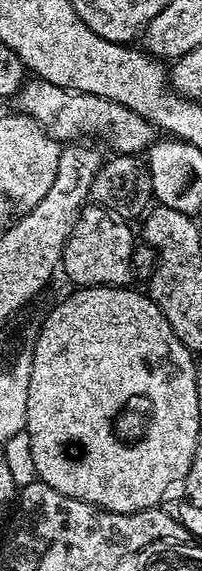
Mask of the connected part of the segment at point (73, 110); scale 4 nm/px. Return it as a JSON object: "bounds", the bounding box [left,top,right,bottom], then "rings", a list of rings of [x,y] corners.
{"bounds":[17,78,156,154],"rings":[[[30,78],[18,89],[17,100],[17,111],[33,118],[53,140],[59,142],[78,142],[83,138],[90,138],[86,136],[99,136],[100,139],[107,140],[114,147],[113,151],[118,154],[142,154],[153,148],[156,143],[156,137],[154,137],[156,129],[153,124],[149,124],[144,118],[140,118],[140,114],[136,114],[136,110],[128,110],[126,104],[109,100],[106,97],[92,93],[73,92],[53,85],[50,81]]]}

